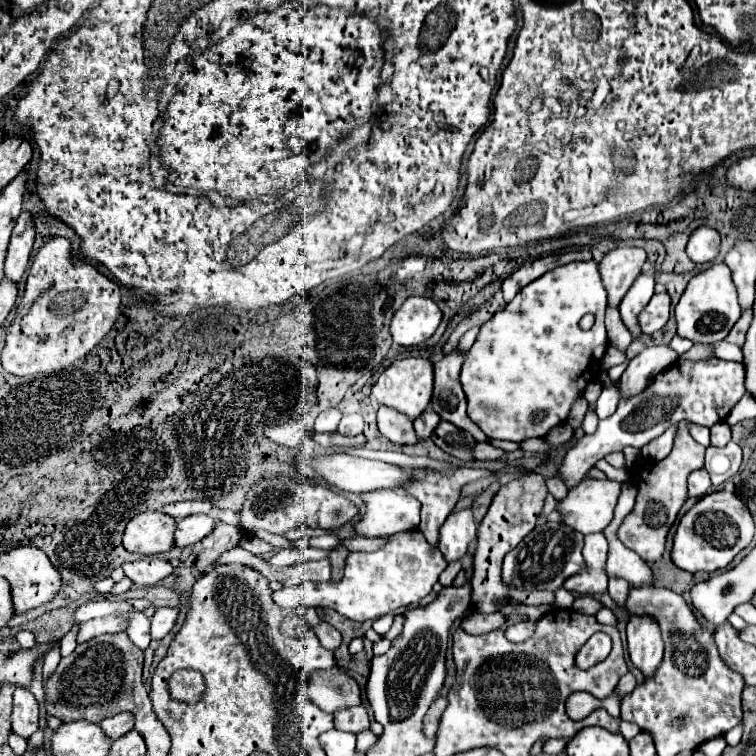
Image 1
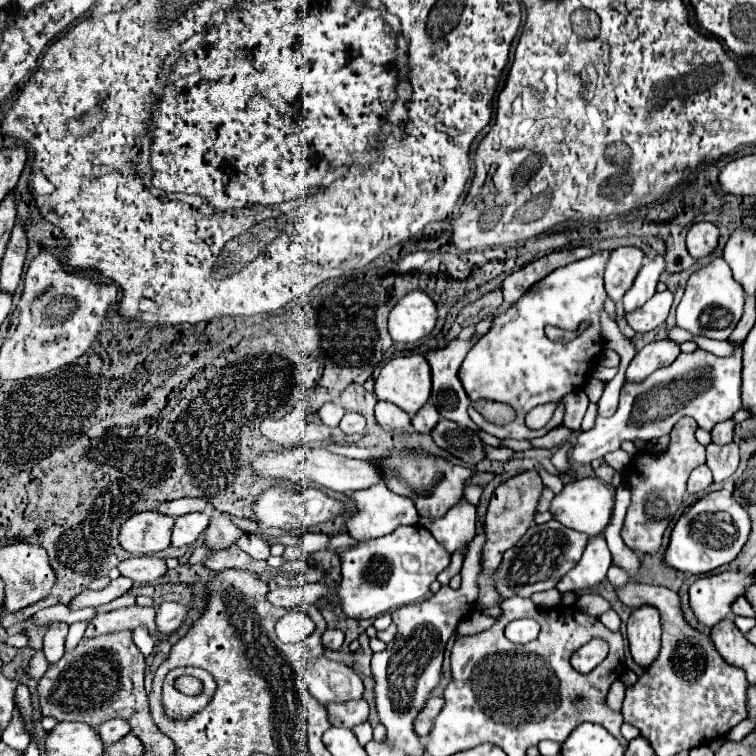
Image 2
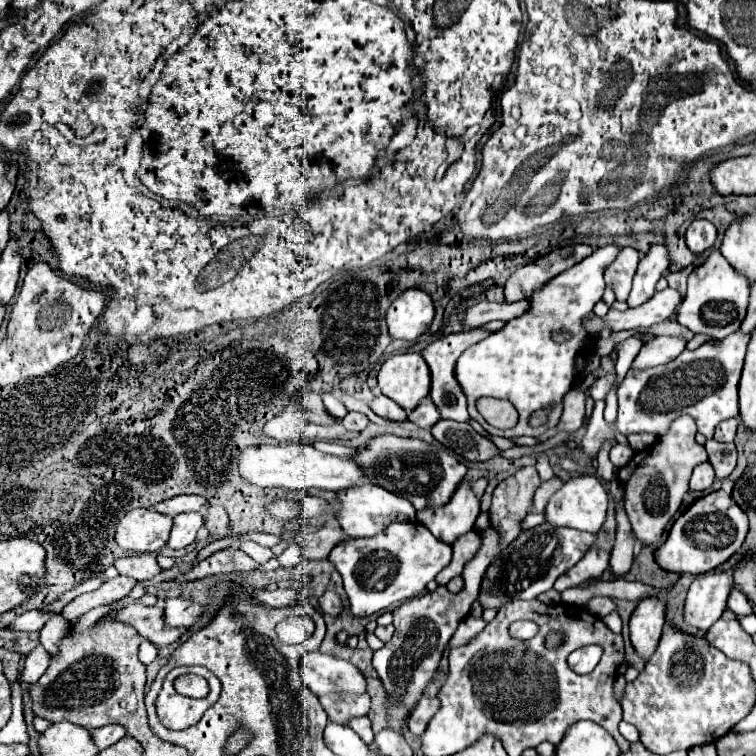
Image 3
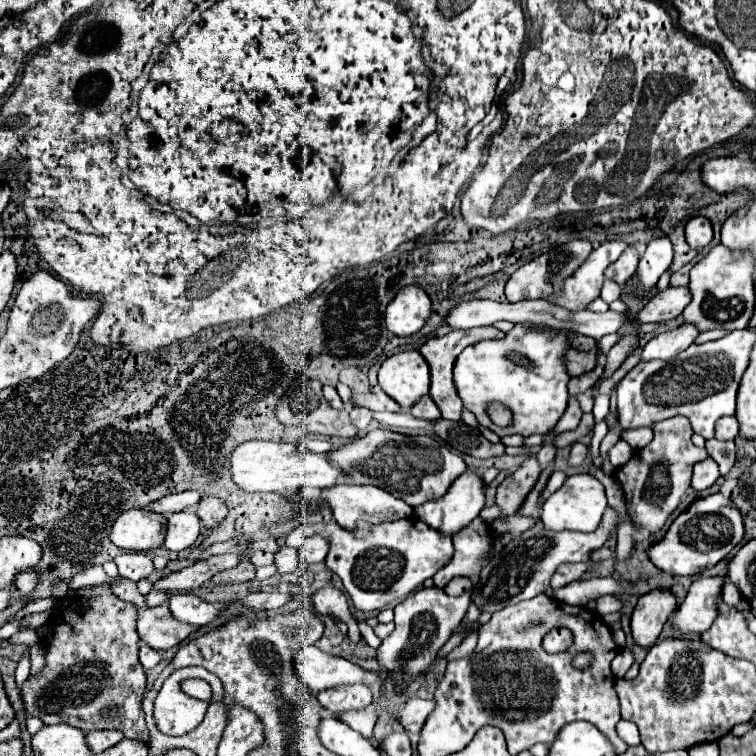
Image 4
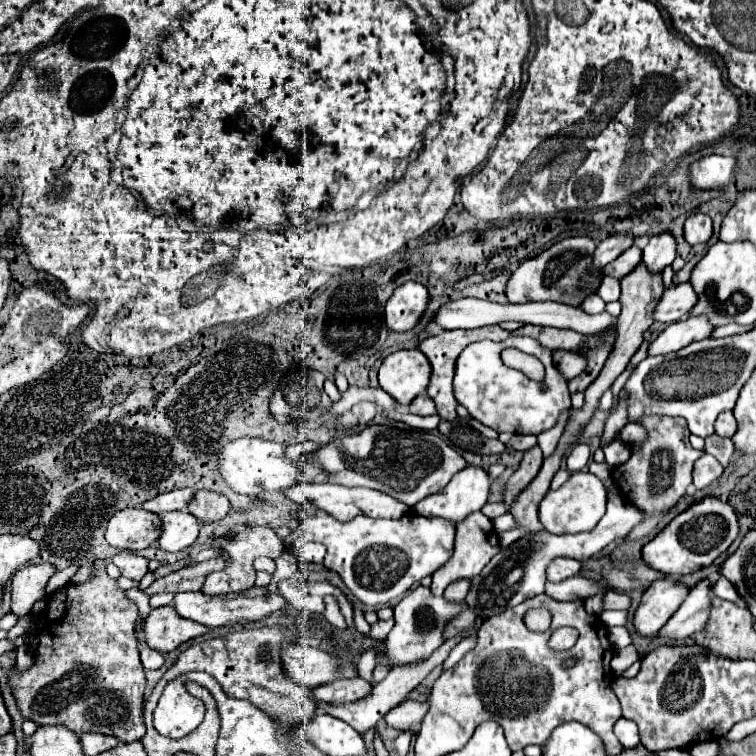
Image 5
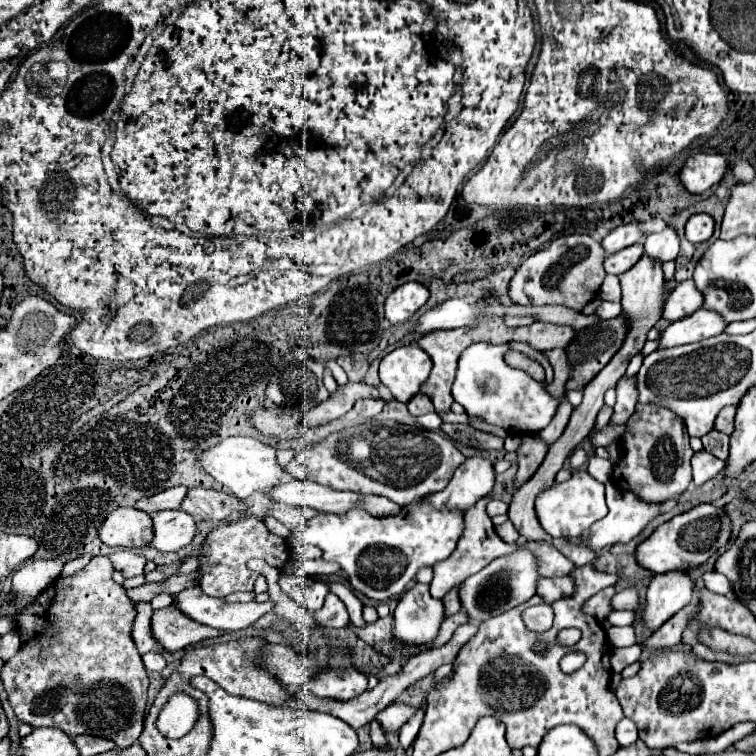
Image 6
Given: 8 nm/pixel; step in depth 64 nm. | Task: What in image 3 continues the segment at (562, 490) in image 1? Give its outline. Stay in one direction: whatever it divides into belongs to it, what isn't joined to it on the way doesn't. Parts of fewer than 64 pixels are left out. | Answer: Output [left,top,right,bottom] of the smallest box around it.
[536,452,554,480]

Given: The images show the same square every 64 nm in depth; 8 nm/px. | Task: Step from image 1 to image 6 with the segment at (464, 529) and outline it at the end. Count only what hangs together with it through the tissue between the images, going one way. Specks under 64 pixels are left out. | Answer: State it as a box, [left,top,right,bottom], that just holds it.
[430,458,494,510]

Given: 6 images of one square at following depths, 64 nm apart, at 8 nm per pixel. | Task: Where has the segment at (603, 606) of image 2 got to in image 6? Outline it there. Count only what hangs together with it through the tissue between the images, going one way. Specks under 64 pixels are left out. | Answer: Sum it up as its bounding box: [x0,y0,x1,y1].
[612,586,638,610]

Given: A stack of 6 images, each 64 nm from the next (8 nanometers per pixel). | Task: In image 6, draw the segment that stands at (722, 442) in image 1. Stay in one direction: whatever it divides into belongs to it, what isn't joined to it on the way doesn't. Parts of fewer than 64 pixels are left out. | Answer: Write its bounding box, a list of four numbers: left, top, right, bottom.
[714,406,736,434]

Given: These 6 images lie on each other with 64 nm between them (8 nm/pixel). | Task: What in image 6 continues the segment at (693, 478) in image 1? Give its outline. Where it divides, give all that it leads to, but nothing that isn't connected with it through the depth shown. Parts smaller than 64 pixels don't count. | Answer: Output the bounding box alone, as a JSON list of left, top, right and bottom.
[692,450,726,486]

